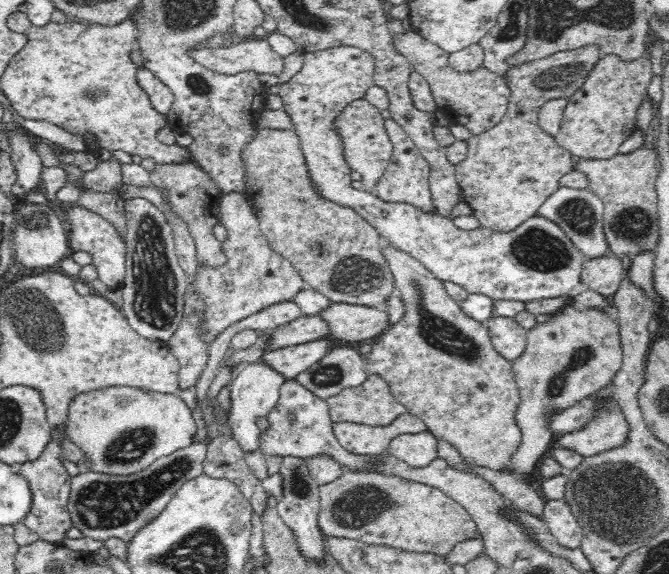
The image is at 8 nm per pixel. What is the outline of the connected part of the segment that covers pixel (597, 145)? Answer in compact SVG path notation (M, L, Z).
M606 55L595 65L578 88L567 99L563 114L563 125L554 140L581 159L609 159L619 153L620 145L637 126L637 112L647 97L648 85L652 80L650 58L622 61L615 55Z

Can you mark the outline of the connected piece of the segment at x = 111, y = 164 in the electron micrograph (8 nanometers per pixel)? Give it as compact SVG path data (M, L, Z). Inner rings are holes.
M111 157L98 161L96 168L83 174L84 187L94 192L117 192L122 186L122 163Z

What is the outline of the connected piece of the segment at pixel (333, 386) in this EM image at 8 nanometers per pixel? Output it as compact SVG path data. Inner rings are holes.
M332 346L324 358L294 379L318 398L329 400L345 388L360 386L367 376L363 354L349 347Z

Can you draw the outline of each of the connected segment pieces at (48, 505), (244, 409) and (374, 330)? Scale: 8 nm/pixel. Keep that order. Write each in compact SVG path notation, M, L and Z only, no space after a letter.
M51 438L51 442L44 448L44 452L38 456L37 460L19 465L16 470L28 481L32 491L32 504L24 520L22 520L23 523L30 530L36 532L40 540L62 545L62 542L66 539L66 531L72 528L73 524L67 509L72 477L68 475L68 470L64 468L61 446L60 442Z
M262 358L257 362L242 366L236 376L230 381L230 390L227 400L231 402L231 408L226 416L225 430L239 443L244 452L260 452L260 434L258 418L266 418L270 410L276 406L279 400L280 386L286 382L282 374L276 372L270 365L264 363Z
M333 302L318 315L327 322L332 339L348 342L372 342L391 326L384 307Z

